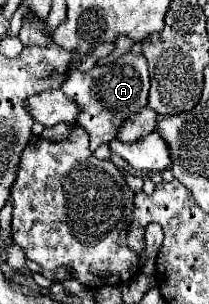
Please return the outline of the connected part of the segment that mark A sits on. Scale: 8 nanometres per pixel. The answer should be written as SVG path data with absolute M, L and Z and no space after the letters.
M125 53L117 61L107 65L95 65L87 73L71 69L61 85L61 91L79 105L81 113L77 115L75 125L87 131L91 139L91 151L95 151L99 145L115 139L115 135L119 133L121 125L127 121L129 115L139 113L141 107L147 107L147 95L149 95L147 61L145 57Z

